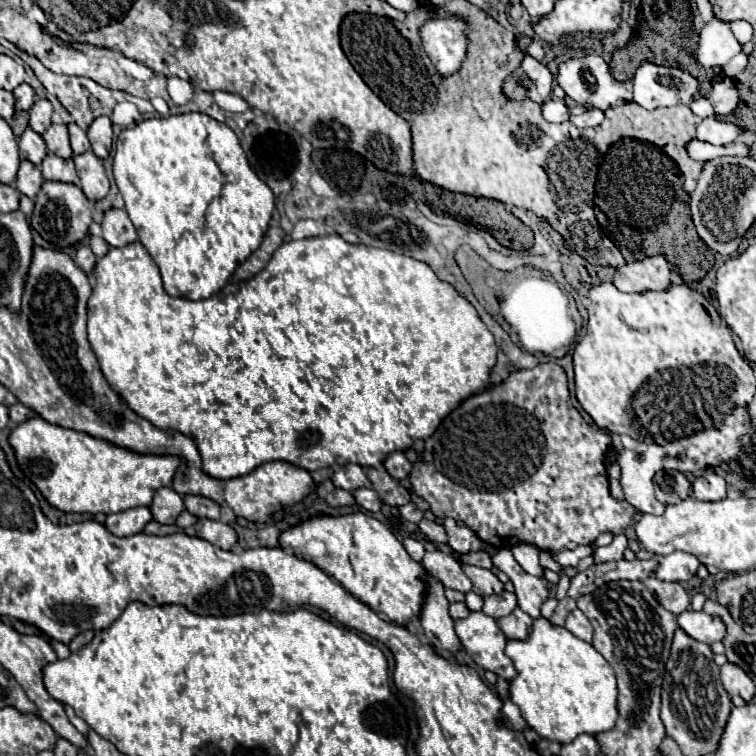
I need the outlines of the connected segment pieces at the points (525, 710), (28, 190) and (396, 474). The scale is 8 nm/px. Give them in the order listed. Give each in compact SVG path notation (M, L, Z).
M539 617L533 623L531 637L527 641L507 641L505 653L517 669L517 677L509 685L511 701L519 707L529 727L541 737L567 745L581 733L599 735L615 727L615 671L591 643Z
M21 161L21 167L19 167L19 173L17 173L17 181L15 181L15 187L19 193L27 195L29 199L35 199L41 185L43 185L43 175L41 175L41 169L35 167L33 163L29 161Z
M395 451L395 453L391 453L385 459L385 469L389 471L389 475L393 475L393 479L399 481L399 479L405 479L411 473L413 465L411 465L411 461L403 453Z

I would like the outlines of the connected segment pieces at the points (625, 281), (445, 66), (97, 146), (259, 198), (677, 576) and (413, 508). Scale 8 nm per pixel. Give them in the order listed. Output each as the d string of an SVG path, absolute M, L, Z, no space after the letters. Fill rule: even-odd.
M653 255L645 257L643 261L633 261L625 263L625 267L619 267L613 275L613 285L619 291L625 293L639 293L647 289L665 289L671 279L669 279L671 265L663 255Z
M457 15L433 17L421 25L419 37L423 51L439 77L449 77L461 69L469 49L467 29L467 21Z
M97 117L89 131L87 131L87 137L91 141L91 147L93 147L93 153L99 157L99 159L105 159L111 151L111 145L113 145L113 131L111 131L111 121L109 117Z
M197 111L183 113L183 115L171 115L167 119L147 119L147 121L141 121L133 129L121 131L121 135L117 139L117 149L115 149L113 156L112 170L115 183L117 183L123 199L125 199L125 211L127 211L131 223L137 229L139 241L143 243L143 247L149 251L149 255L157 263L157 267L161 271L161 277L163 277L165 291L169 295L173 295L173 297L209 299L211 295L221 291L229 283L233 271L261 245L261 239L263 239L263 235L265 235L265 231L269 227L271 213L273 213L273 207L275 207L273 191L249 167L249 161L247 161L247 157L245 157L245 153L243 153L243 149L239 145L237 135L225 123L219 123L219 121L211 119L209 115L203 115L203 113L197 113Z
M675 551L671 555L665 555L659 559L659 567L655 571L655 577L661 581L689 581L697 575L699 559L695 555L689 555L685 551Z
M413 501L403 505L403 507L399 507L399 515L401 515L401 519L411 521L411 523L419 523L423 519L423 511Z

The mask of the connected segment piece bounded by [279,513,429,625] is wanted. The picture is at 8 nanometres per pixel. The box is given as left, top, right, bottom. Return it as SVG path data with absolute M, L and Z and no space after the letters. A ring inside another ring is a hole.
M365 513L315 517L281 533L279 543L283 549L293 547L299 551L303 559L313 561L319 569L335 577L345 591L359 597L373 611L387 615L391 621L405 625L409 619L421 615L421 603L425 603L429 575L421 563L409 557L397 535L375 517ZM318 547L325 547L325 555L318 557Z

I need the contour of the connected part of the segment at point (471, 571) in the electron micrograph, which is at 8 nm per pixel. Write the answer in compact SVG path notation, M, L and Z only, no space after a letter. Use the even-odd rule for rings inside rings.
M463 565L465 575L471 579L473 583L473 591L481 597L489 597L489 595L499 595L505 587L503 583L497 579L495 573L491 573L489 569L481 569L481 567L471 567L471 565Z

